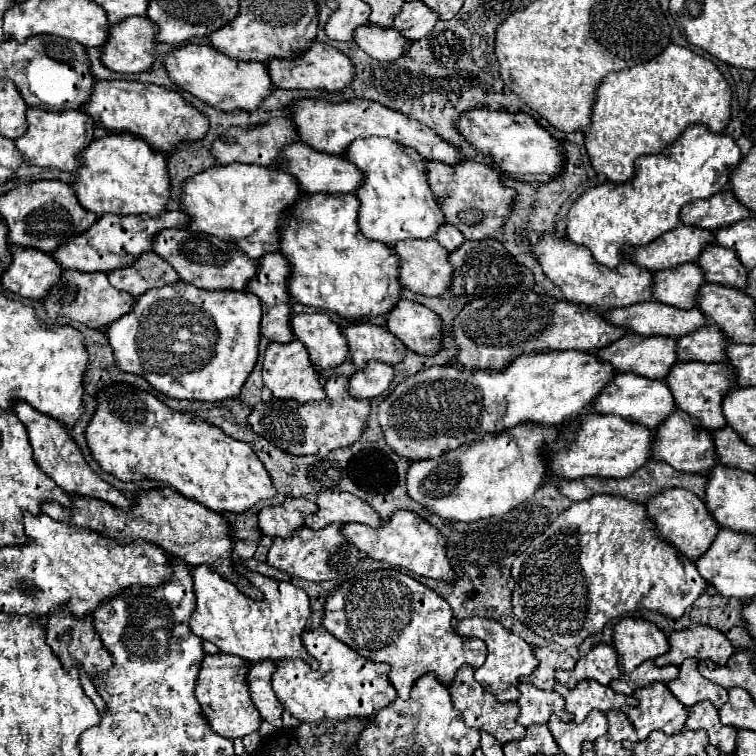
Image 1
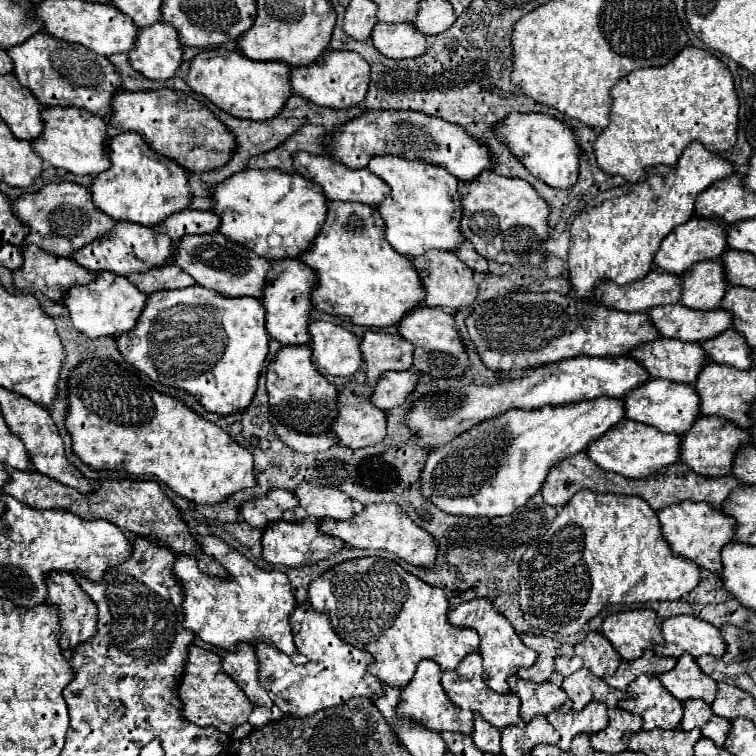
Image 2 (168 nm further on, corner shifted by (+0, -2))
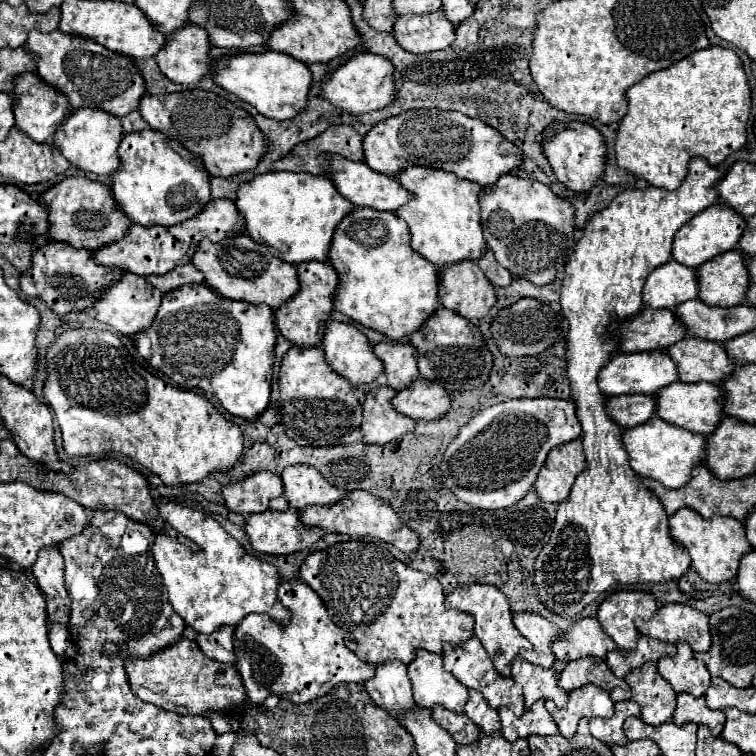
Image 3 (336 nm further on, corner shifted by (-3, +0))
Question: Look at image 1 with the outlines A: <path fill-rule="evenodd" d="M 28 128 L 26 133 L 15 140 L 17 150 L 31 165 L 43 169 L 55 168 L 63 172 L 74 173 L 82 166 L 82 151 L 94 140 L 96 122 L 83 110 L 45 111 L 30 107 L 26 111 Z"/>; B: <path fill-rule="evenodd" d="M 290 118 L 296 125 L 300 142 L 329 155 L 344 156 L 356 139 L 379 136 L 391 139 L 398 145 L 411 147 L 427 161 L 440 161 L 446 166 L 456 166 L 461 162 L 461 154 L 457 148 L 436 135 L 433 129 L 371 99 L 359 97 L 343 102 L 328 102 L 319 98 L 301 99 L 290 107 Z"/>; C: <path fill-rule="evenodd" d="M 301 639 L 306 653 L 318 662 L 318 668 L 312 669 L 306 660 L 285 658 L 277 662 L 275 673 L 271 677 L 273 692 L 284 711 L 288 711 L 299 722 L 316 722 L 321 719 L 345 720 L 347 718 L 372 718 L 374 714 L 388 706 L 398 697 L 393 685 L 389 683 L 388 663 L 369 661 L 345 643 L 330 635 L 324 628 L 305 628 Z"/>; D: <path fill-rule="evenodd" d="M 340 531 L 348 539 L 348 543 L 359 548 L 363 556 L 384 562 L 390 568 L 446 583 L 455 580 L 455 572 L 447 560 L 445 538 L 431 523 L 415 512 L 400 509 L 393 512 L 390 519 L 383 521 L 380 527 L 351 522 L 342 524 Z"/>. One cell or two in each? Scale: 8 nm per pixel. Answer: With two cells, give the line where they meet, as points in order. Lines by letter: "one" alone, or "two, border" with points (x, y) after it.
A: one
B: one
C: one
D: one

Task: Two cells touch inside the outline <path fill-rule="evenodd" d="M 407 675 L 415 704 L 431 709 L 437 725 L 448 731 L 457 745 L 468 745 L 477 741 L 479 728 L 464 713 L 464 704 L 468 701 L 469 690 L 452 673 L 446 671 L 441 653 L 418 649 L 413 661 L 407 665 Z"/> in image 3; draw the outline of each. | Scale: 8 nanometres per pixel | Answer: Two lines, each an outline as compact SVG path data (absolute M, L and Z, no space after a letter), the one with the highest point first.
M418 649L413 661L407 665L407 675L415 704L431 710L435 705L443 705L450 711L464 713L464 704L468 701L469 690L452 673L446 671L441 653Z
M435 705L433 719L452 736L457 745L468 745L477 741L479 728L465 713L450 711L443 705Z

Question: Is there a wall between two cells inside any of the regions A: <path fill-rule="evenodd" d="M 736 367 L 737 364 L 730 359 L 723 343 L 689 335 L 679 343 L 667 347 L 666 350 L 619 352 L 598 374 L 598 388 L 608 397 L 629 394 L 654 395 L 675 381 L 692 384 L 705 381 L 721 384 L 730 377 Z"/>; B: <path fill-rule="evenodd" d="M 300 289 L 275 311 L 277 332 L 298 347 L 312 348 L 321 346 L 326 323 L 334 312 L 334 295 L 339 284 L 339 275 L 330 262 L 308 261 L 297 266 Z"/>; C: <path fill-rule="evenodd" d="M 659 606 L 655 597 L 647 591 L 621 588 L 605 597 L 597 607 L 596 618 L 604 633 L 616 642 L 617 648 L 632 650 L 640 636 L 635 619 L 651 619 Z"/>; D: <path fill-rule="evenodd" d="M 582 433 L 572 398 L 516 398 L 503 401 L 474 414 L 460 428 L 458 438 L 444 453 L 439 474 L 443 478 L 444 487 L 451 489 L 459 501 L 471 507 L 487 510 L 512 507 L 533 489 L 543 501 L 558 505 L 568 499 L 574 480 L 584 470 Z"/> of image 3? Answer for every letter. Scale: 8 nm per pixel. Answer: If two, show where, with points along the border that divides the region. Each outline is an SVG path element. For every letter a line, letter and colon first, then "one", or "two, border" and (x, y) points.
A: two, border (665, 350), (675, 362), (679, 380)
B: one
C: one
D: two, border (580, 438), (573, 438), (568, 442), (558, 444), (547, 453), (535, 478), (534, 488)

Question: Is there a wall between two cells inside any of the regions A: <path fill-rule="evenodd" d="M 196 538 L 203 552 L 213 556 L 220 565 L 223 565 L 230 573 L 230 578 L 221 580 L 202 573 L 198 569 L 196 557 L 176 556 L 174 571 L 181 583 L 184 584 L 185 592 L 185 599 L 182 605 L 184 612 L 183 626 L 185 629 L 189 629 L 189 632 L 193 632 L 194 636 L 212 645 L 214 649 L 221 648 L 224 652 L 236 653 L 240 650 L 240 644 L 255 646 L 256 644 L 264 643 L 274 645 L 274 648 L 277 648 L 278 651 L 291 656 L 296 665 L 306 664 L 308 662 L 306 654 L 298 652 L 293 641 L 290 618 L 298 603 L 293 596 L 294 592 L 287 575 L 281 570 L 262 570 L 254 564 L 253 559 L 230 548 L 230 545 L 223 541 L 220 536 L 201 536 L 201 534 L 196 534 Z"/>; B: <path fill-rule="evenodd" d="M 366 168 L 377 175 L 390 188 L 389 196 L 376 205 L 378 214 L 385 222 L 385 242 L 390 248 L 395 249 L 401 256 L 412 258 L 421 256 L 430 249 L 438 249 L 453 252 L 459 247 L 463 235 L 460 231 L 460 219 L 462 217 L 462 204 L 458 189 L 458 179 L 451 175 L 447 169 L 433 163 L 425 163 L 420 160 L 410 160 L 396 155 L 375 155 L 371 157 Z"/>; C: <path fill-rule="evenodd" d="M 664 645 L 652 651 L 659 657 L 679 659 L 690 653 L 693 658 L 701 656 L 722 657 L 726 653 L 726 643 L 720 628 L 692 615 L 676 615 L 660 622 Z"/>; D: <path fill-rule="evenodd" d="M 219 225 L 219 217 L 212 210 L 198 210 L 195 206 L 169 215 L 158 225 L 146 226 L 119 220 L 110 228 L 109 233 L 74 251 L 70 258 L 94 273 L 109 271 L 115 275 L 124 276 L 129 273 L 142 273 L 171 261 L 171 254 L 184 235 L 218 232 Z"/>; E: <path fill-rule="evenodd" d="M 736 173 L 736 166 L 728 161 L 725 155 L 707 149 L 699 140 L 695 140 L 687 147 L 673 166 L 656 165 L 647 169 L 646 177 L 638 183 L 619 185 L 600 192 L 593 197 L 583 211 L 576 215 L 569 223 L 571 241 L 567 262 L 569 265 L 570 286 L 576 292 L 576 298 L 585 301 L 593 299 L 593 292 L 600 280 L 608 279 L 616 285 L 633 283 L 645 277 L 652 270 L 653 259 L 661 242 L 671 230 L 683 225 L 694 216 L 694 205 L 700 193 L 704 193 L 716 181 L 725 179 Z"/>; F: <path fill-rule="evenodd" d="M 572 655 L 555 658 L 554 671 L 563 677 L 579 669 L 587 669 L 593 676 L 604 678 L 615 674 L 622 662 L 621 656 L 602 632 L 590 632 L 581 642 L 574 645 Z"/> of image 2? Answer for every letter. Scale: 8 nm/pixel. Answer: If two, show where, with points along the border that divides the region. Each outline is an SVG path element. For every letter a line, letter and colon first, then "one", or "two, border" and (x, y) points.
A: one
B: one
C: one
D: one
E: one
F: one

